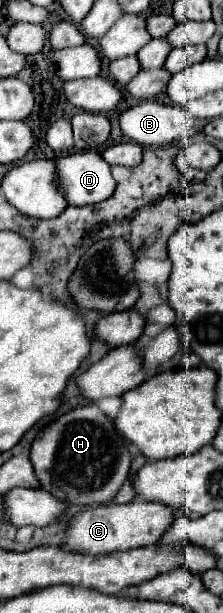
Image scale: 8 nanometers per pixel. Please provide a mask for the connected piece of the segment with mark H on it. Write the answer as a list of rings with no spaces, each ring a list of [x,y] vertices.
[[[84,405],[58,417],[34,439],[30,461],[40,481],[40,489],[50,495],[54,495],[56,489],[58,497],[62,491],[62,499],[74,505],[102,505],[112,501],[126,481],[130,451],[124,439],[116,435],[116,427],[112,427],[110,419],[96,405]]]

